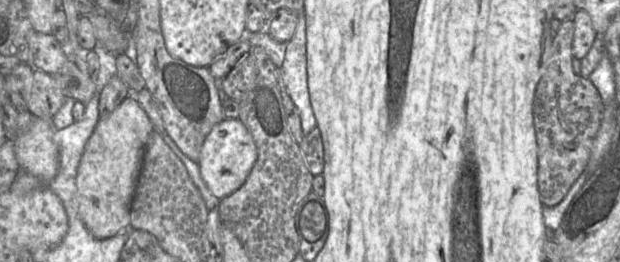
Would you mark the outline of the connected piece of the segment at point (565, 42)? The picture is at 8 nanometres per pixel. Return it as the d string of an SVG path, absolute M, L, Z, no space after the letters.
M573 20L561 21L533 100L538 146L538 191L543 206L547 207L560 203L572 184L585 171L603 114L603 102L595 86L589 78L577 75L573 71L573 35Z

